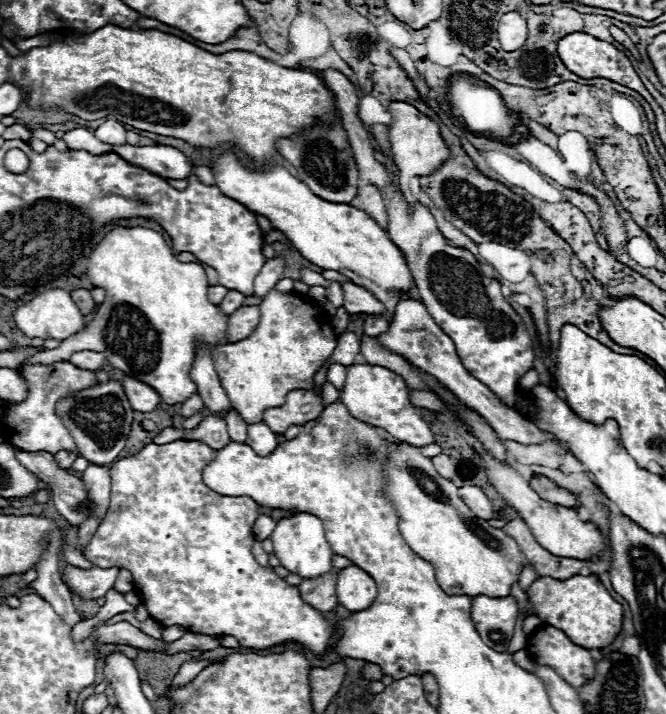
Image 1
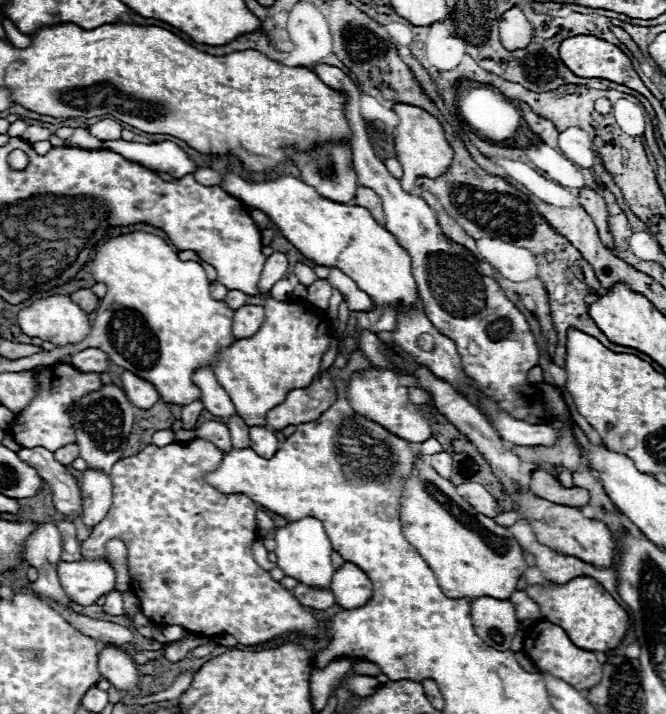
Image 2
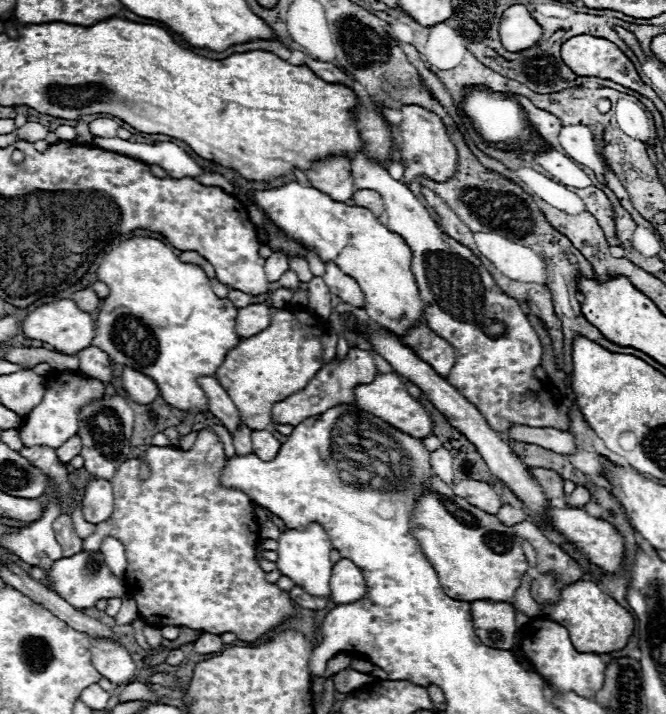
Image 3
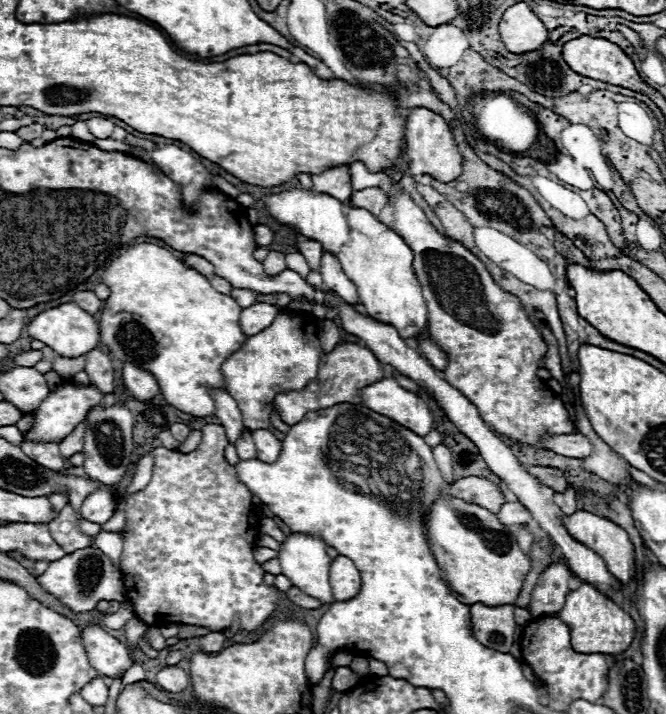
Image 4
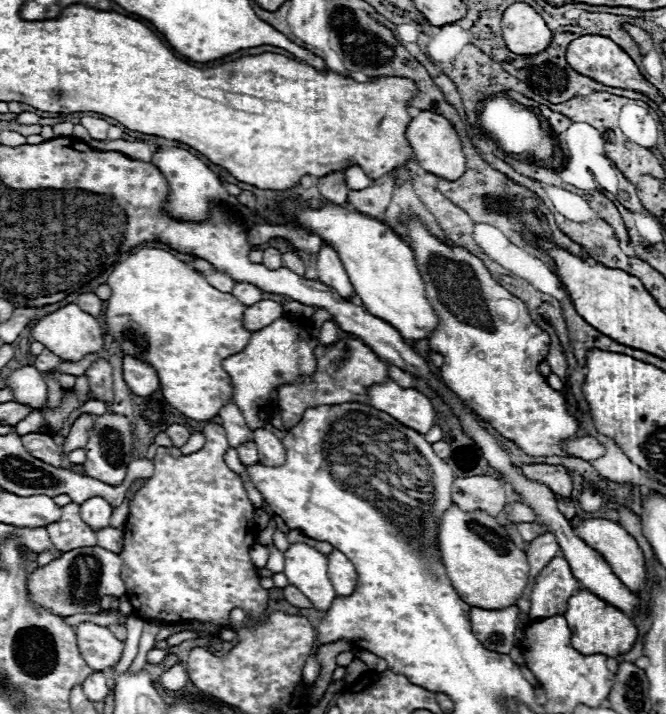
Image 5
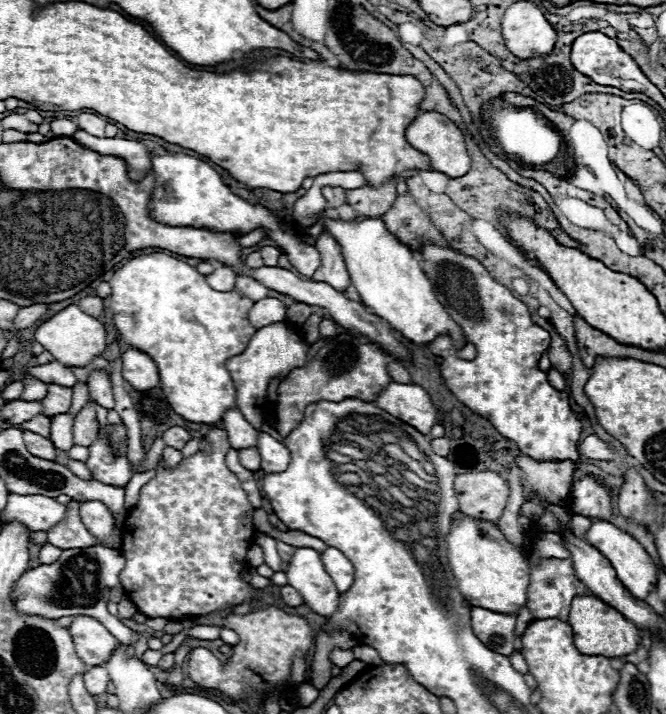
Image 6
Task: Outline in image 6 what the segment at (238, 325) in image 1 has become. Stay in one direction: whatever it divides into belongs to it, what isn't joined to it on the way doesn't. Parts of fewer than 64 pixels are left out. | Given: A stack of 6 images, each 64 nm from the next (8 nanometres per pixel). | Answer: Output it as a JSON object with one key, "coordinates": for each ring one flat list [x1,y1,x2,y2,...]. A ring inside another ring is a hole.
{"coordinates":[[276,298,258,300,248,312,248,322,258,330,260,326,268,326,272,322,286,320,286,306]]}

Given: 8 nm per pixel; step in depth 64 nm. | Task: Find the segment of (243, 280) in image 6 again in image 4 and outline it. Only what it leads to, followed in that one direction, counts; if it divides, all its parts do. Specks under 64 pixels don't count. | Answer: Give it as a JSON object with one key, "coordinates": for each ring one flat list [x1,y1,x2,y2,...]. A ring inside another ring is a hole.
{"coordinates":[[232,288,232,292,230,292,230,296,242,306,242,308,248,308,248,306,252,306,254,302,256,302,256,292,252,292,252,290,240,290,240,288]]}

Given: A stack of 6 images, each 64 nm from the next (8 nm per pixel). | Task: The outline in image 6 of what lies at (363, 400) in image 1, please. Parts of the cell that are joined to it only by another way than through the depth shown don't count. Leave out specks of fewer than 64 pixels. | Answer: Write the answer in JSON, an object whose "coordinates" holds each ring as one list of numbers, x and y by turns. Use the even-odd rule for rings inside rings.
{"coordinates":[[390,382,374,402,382,410,388,410,388,414,400,418,402,422,408,422,408,426,414,426,422,434,428,434,436,424,436,408,430,396,416,384]]}

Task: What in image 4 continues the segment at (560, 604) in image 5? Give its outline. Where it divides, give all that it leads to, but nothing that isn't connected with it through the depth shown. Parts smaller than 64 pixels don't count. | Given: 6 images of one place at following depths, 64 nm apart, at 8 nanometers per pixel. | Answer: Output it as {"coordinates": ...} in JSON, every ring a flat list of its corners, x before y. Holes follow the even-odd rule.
{"coordinates":[[564,564,548,566,538,576,538,584,532,590,530,614,534,618,556,614,564,606,564,598,570,592,570,578,572,574]]}

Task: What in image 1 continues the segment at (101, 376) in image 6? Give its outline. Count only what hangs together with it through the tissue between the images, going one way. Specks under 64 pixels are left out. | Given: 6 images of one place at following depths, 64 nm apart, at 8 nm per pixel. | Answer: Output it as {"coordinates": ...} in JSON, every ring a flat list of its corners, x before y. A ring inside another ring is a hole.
{"coordinates":[[82,350,82,352,72,354,72,356,70,356,70,362,76,364,78,368,84,368,84,370,92,370,92,372,96,372,96,370,104,368,106,358,104,358,104,354,100,354,100,352]]}

